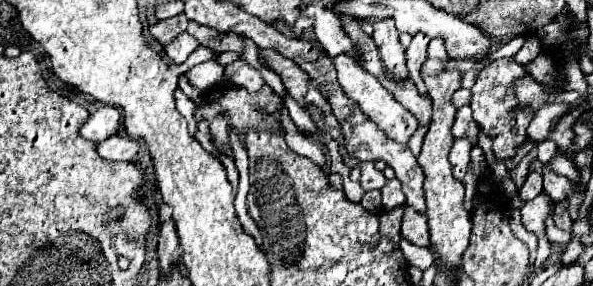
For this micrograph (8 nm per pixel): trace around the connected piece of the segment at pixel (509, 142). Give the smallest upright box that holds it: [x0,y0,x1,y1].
[470,58,534,160]

